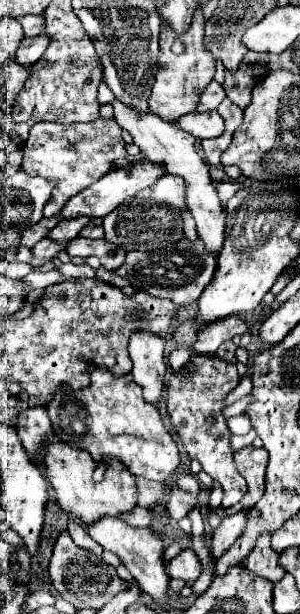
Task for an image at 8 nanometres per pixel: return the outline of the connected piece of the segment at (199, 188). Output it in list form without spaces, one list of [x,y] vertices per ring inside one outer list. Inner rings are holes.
[[[112,100],[112,108],[114,108],[114,118],[116,122],[134,138],[134,144],[140,146],[142,154],[154,162],[154,164],[160,164],[164,166],[164,172],[166,174],[174,174],[174,176],[180,176],[184,178],[186,182],[186,208],[192,212],[194,220],[196,220],[196,228],[198,228],[198,234],[200,238],[204,240],[206,248],[214,254],[220,252],[222,244],[224,244],[224,212],[222,212],[222,206],[220,206],[220,198],[216,194],[216,188],[210,180],[210,174],[208,174],[208,168],[204,164],[204,160],[198,156],[196,148],[194,148],[194,142],[196,138],[188,132],[184,132],[180,126],[176,124],[168,124],[164,120],[160,120],[160,116],[152,114],[152,112],[146,112],[146,114],[138,114],[136,108],[132,106],[126,106],[124,102],[120,100]]]

